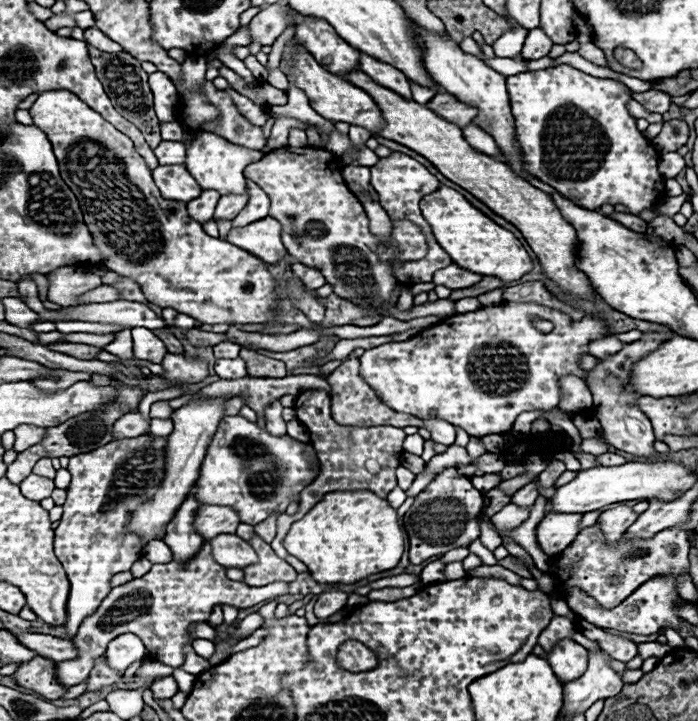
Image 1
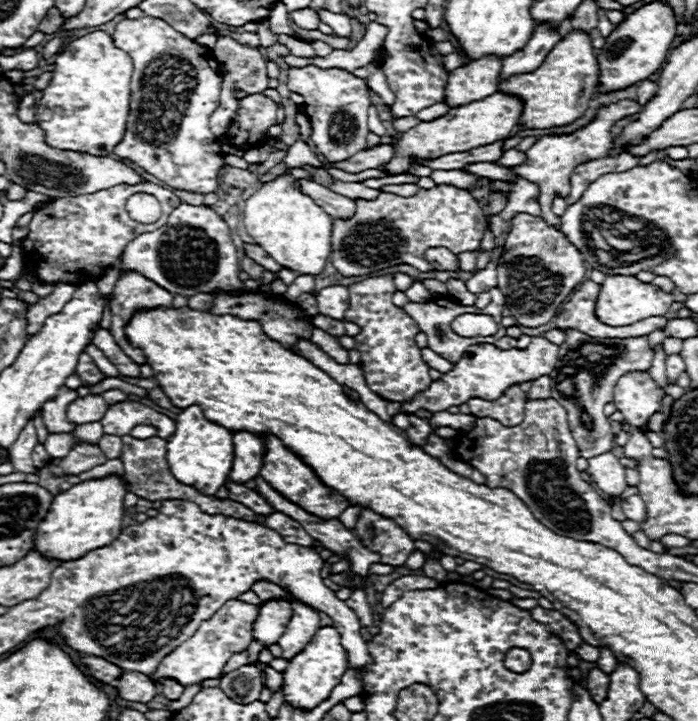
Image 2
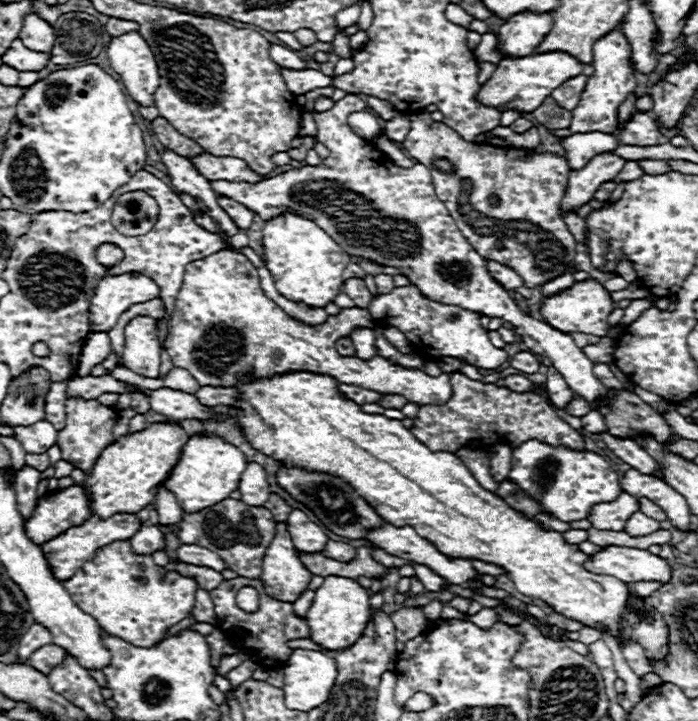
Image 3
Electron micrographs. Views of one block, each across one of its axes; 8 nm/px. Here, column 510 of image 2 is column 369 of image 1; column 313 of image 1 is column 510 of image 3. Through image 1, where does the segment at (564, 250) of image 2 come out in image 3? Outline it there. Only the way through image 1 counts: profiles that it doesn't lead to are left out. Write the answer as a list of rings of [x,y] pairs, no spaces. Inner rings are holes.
[[[427,111],[411,114],[409,120],[411,128],[404,140],[404,148],[416,162],[430,168],[436,196],[446,204],[456,226],[462,230],[462,234],[466,234],[466,240],[470,240],[478,254],[502,262],[512,270],[518,270],[518,274],[526,278],[526,286],[544,284],[546,280],[560,276],[568,268],[568,264],[574,262],[576,240],[568,232],[568,226],[564,224],[558,210],[570,176],[566,156],[466,142],[444,122],[434,122]]]

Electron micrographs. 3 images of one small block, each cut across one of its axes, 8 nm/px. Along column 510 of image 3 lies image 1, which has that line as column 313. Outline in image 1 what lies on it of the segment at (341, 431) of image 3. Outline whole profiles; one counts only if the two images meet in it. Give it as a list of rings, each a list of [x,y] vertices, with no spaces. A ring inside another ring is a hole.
[[[366,490],[330,492],[300,522],[292,524],[284,540],[284,548],[288,550],[288,554],[292,554],[294,558],[306,564],[310,576],[318,584],[330,584],[330,586],[354,584],[362,578],[368,578],[370,574],[378,574],[394,568],[404,552],[404,534],[400,530],[396,510],[376,494],[370,494]]]

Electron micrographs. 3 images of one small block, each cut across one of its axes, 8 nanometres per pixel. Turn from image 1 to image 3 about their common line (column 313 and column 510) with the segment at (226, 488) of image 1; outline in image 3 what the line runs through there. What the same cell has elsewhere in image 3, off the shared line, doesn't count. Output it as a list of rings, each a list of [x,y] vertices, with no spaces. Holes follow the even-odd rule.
[[[528,440],[514,448],[508,480],[514,482],[528,498],[536,500],[544,512],[562,522],[582,520],[594,504],[612,502],[622,492],[620,478],[604,456],[590,450],[548,446],[538,440]]]

